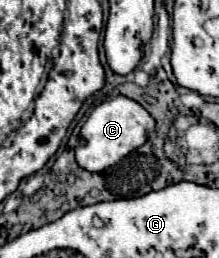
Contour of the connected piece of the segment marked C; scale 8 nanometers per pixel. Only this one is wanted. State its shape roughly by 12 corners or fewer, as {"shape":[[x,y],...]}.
{"shape":[[124,95],[82,125],[76,161],[104,171],[146,143],[152,115]]}

